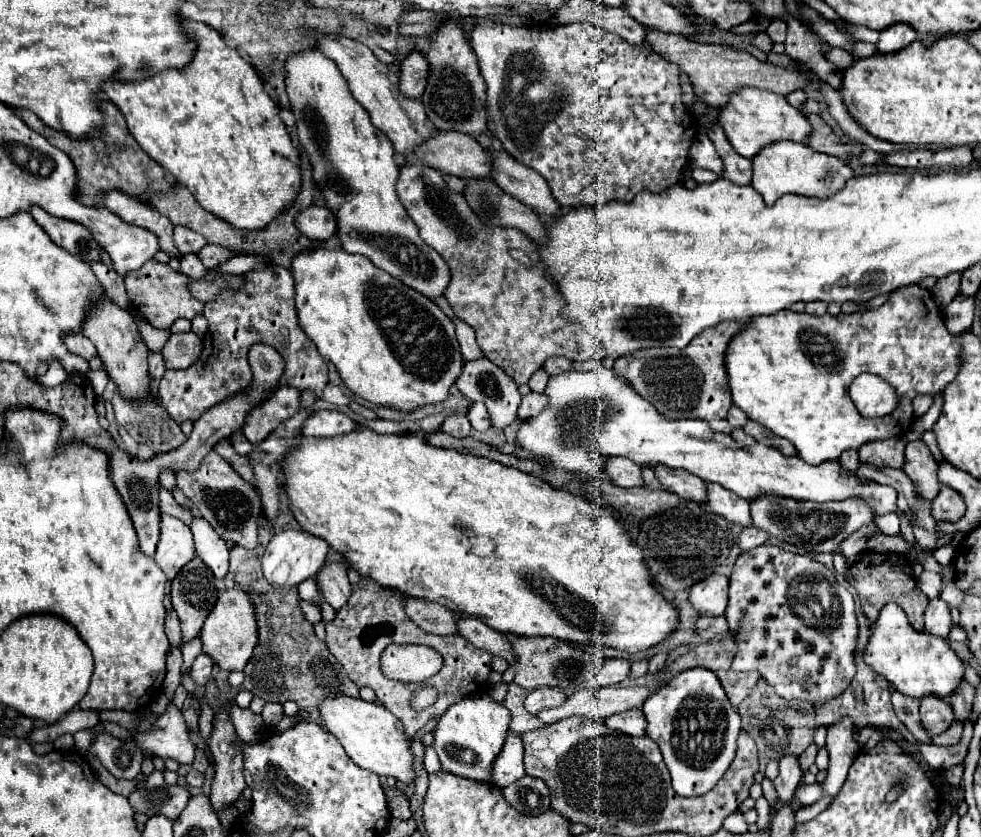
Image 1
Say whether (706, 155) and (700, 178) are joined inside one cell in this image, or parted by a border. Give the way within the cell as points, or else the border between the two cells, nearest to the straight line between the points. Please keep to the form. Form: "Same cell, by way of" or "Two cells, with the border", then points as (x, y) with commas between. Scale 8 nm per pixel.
Two cells, with the border (691, 168), (704, 168), (715, 172), (715, 174), (718, 174), (720, 177)

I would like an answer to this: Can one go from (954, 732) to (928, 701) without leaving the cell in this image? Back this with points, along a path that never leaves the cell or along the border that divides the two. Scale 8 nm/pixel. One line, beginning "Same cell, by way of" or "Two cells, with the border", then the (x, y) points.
Two cells, with the border (930, 737), (937, 736), (945, 732), (949, 728), (949, 726), (951, 726), (954, 719)

